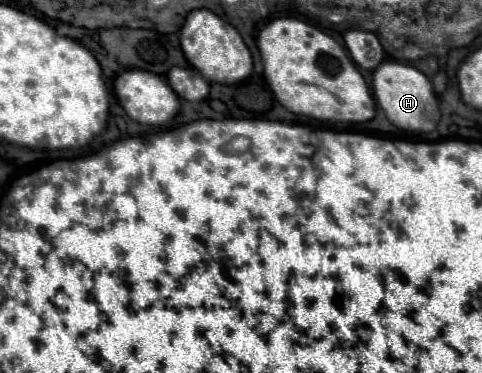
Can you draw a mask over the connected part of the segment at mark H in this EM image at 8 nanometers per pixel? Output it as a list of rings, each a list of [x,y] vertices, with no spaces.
[[[386,60],[380,64],[380,68],[374,70],[372,78],[372,88],[378,106],[386,112],[386,118],[400,130],[422,130],[422,132],[432,132],[440,120],[440,110],[438,110],[438,98],[432,90],[432,84],[428,78],[416,70],[414,66],[400,64],[394,60]]]

